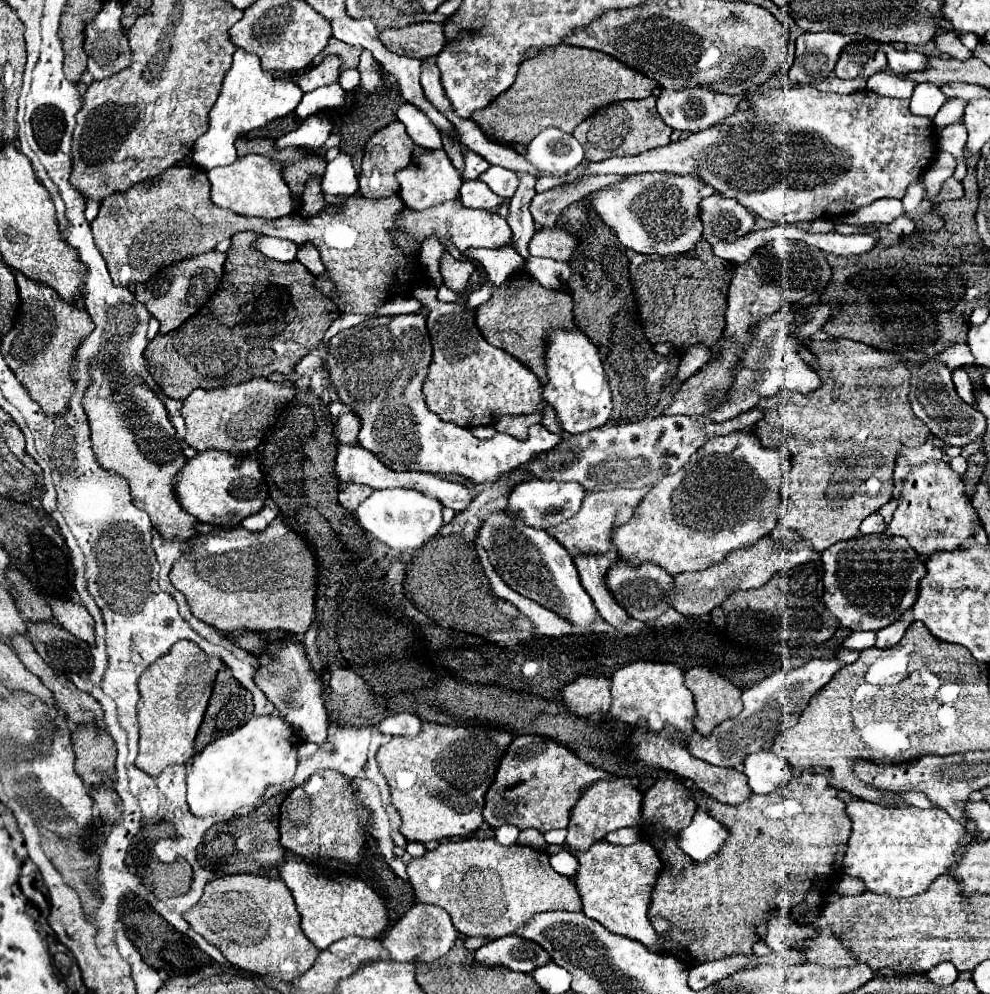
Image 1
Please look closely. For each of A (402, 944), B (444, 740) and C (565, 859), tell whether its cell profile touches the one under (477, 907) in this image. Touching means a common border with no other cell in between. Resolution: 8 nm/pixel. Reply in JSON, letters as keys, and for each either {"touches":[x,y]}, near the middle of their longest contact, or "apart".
{"A":{"touches":[444,910]},"B":{"touches":[456,838]},"C":{"touches":[556,869]}}

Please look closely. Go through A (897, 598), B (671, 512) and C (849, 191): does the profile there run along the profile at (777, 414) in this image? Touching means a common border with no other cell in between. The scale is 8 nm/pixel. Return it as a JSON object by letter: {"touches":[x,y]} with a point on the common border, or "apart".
{"A":{"touches":[838,541]},"B":{"touches":[774,446]},"C":"apart"}

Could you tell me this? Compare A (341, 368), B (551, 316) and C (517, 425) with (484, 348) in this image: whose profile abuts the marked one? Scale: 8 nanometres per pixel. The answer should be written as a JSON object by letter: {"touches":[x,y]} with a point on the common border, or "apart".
{"A":{"touches":[424,379]},"B":{"touches":[504,350]},"C":{"touches":[515,414]}}

